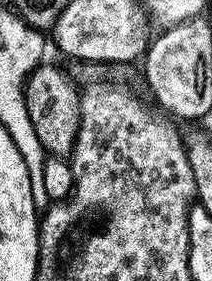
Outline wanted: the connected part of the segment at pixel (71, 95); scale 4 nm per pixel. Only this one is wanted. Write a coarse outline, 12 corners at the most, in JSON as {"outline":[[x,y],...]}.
{"outline":[[57,66],[25,79],[25,107],[46,155],[68,159],[81,90]]}

